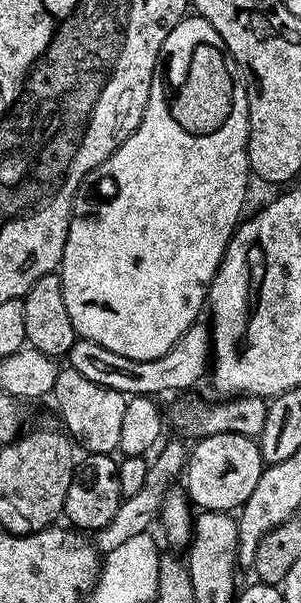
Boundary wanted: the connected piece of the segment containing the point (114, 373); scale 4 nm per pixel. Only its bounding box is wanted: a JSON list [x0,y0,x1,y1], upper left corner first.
[66,323,211,397]

